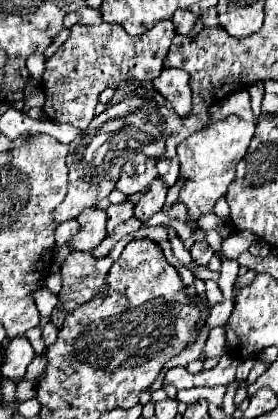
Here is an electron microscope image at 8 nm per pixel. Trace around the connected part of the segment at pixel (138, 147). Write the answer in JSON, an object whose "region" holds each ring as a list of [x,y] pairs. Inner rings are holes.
{"region":[[[126,98],[124,102],[106,108],[100,116],[94,116],[88,130],[84,130],[84,134],[80,134],[70,144],[70,152],[66,158],[70,170],[68,194],[62,200],[62,204],[56,206],[54,210],[56,224],[78,218],[78,214],[84,208],[96,206],[102,198],[106,198],[110,190],[114,190],[122,166],[134,154],[142,152],[154,158],[162,158],[164,142],[174,130],[178,130],[178,126],[180,126],[180,118],[172,110],[146,98]]]}

